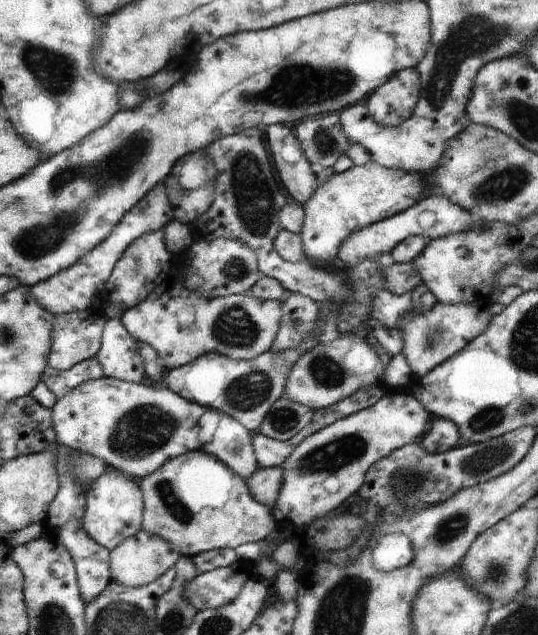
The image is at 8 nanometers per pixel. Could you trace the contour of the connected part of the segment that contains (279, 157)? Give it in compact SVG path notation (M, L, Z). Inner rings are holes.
M276 123L264 129L282 187L296 203L303 206L319 186L317 175L304 156L293 130Z

